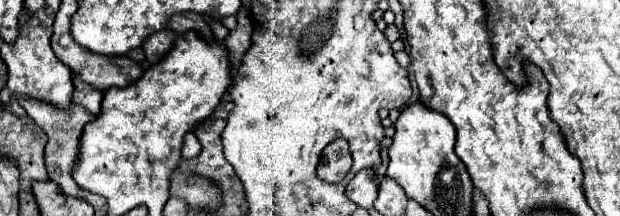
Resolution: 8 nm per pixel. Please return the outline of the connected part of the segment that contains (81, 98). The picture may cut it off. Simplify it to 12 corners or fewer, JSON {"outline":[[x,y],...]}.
{"outline":[[73,78],[73,104],[97,116],[101,112],[103,92]]}

